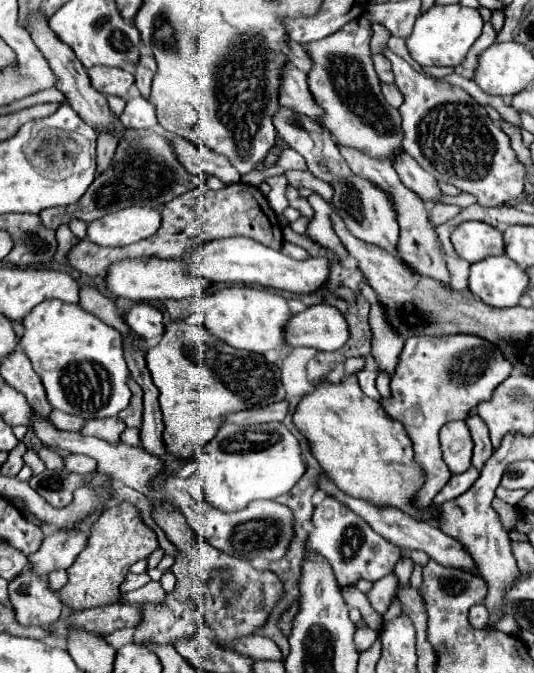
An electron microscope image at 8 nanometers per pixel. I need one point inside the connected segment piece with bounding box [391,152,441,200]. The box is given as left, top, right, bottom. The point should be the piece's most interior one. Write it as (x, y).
(421, 182)

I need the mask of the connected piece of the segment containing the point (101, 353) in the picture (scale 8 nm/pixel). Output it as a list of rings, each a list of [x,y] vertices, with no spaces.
[[[45,300],[23,320],[23,324],[25,334],[19,342],[23,352],[31,358],[35,372],[39,372],[47,400],[53,408],[91,420],[117,416],[129,406],[129,368],[123,358],[119,330],[85,312],[79,304],[61,300]]]

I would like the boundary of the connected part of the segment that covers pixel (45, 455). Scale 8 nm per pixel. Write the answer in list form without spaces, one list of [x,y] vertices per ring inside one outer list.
[[[41,446],[41,448],[37,450],[37,456],[45,462],[45,466],[47,466],[49,470],[59,470],[59,468],[63,468],[63,458],[61,458],[55,450],[51,450],[51,448],[47,448],[47,446]]]

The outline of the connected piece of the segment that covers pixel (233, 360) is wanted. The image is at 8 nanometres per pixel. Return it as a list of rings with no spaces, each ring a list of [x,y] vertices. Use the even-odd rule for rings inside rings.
[[[169,320],[165,324],[165,334],[161,342],[147,350],[145,360],[153,376],[153,384],[159,388],[159,404],[163,412],[163,444],[169,454],[179,460],[195,460],[195,452],[203,448],[219,432],[223,416],[239,410],[247,410],[259,402],[259,406],[279,402],[285,398],[285,388],[281,384],[281,370],[269,364],[263,356],[231,356],[225,354],[221,346],[209,346],[217,338],[205,326],[191,326],[183,320]]]

